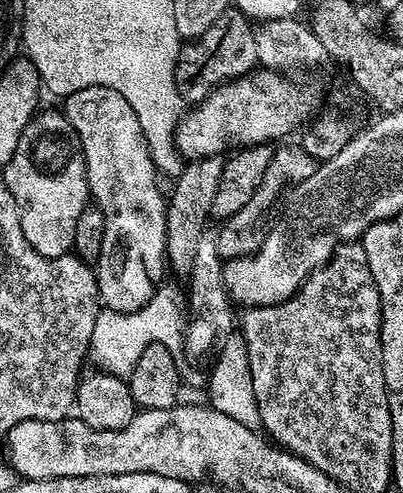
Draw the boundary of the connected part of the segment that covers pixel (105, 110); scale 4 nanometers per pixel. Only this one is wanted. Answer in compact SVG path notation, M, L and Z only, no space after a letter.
M88 86L65 97L64 115L82 139L86 155L86 182L93 203L101 209L106 223L102 249L96 263L98 294L101 303L111 312L139 312L158 293L162 275L168 272L166 255L167 197L158 189L160 173L154 166L154 153L140 124L138 111L108 86Z

